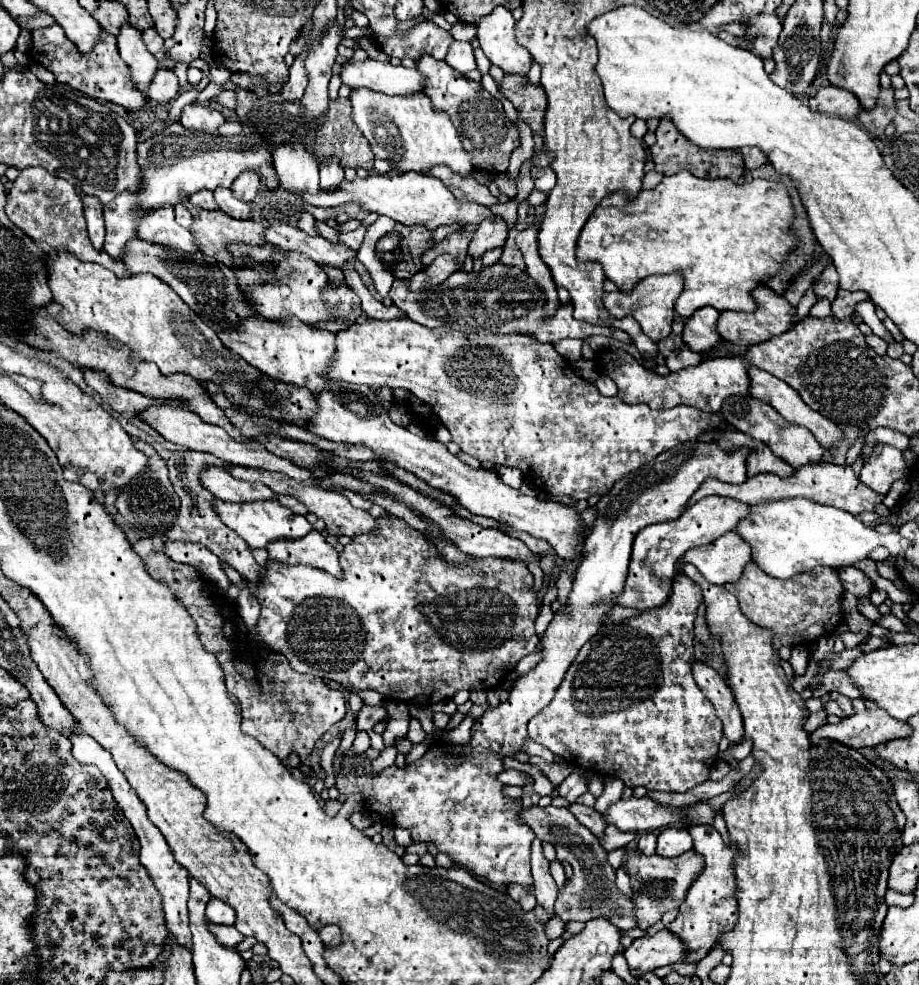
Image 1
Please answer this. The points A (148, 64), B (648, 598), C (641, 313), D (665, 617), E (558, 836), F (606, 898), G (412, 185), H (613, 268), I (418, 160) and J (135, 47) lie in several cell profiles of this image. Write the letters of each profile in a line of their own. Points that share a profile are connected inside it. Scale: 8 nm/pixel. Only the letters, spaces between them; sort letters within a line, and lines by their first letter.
A J
B
C
D
E F
G
H
I

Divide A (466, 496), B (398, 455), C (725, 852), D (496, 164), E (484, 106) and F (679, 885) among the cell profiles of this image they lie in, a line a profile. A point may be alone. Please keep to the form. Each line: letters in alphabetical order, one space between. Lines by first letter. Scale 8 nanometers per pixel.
A B
C
D E
F

